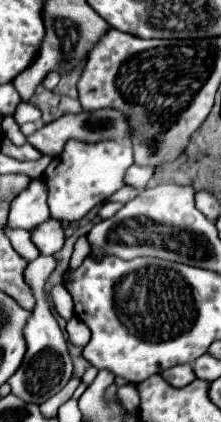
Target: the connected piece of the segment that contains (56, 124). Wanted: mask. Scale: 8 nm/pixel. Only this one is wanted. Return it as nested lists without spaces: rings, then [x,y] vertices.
[[[102,110],[102,112],[80,112],[80,114],[66,114],[50,124],[40,126],[34,134],[26,136],[28,144],[32,144],[34,148],[38,148],[42,154],[48,156],[58,156],[66,144],[66,140],[74,138],[74,140],[82,140],[82,142],[102,142],[102,140],[126,140],[128,136],[128,124],[126,124],[126,116],[122,116],[122,112],[114,112],[114,110]]]

